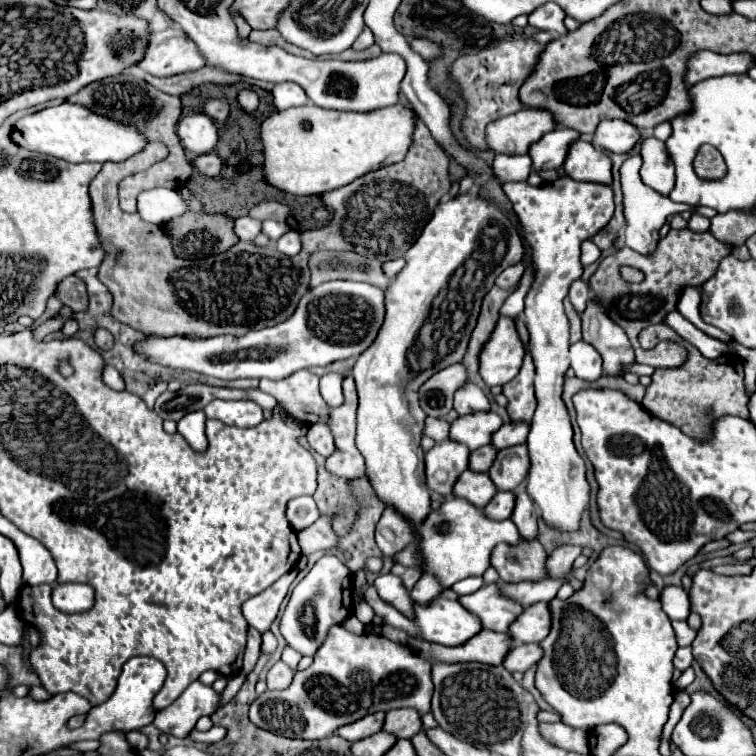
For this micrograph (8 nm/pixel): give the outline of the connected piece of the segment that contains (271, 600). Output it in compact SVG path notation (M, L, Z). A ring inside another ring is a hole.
M276 582L270 588L266 588L262 594L244 602L244 616L246 616L248 624L260 632L266 632L272 626L272 622L276 620L280 604L282 604L290 584L292 582Z

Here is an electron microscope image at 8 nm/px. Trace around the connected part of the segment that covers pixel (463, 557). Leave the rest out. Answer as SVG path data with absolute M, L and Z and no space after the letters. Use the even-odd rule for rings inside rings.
M448 498L440 510L430 512L430 516L420 526L420 548L428 562L428 572L434 572L438 580L450 588L458 580L468 576L482 576L490 566L490 552L498 542L516 544L520 540L516 524L508 520L488 520L482 508L472 506L464 498Z

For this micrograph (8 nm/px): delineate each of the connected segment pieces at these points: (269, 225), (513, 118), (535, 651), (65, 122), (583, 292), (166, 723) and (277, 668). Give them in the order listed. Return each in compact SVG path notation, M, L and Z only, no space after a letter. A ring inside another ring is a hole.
M264 220L264 226L262 226L262 232L268 234L272 238L272 242L276 242L282 234L286 234L290 228L288 224L284 222L276 222L276 220Z
M522 108L510 116L488 124L488 148L496 154L526 154L528 148L546 132L556 128L552 112L540 108Z
M532 642L532 644L514 644L514 648L508 652L508 656L504 658L504 668L508 672L526 672L530 666L538 664L540 656L544 652L540 650L540 644L538 642Z
M62 102L60 106L44 108L20 118L12 138L16 144L28 150L50 154L66 162L122 162L136 152L142 152L142 148L148 144L146 136L136 128L136 124L108 120L82 104L70 102Z
M576 280L572 286L570 286L570 302L572 302L572 306L574 306L574 310L578 312L578 314L582 314L584 312L584 308L586 308L586 302L588 302L588 298L590 298L590 292L588 292L588 284L584 284L582 280Z
M196 680L184 690L180 700L156 712L154 726L170 736L188 736L200 716L210 716L220 708L220 700L218 692Z
M280 660L268 670L268 690L284 690L284 688L288 688L292 678L294 678L294 670Z

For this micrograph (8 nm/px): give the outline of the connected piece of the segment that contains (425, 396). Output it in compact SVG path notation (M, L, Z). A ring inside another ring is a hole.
M452 364L436 372L420 388L420 406L432 418L442 418L452 410L454 392L468 382L464 364Z

